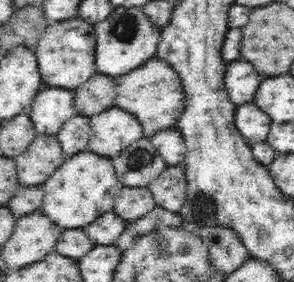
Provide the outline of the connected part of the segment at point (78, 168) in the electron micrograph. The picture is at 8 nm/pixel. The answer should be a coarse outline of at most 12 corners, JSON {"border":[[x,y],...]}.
{"border":[[85,150],[41,185],[41,212],[62,231],[114,210],[111,160]]}

